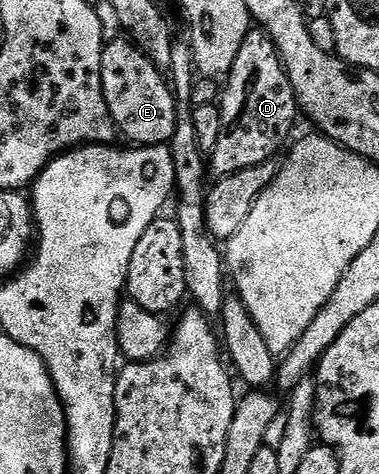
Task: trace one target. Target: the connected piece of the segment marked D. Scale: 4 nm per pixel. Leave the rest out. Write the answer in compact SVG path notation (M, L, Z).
M249 30L226 82L228 87L222 90L218 102L224 115L224 134L210 154L210 170L216 176L273 161L277 157L275 154L283 148L284 141L291 136L292 125L298 115L296 93L288 79L284 61L274 40L265 30Z

